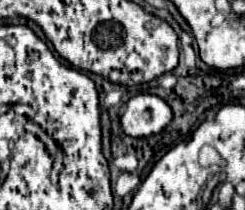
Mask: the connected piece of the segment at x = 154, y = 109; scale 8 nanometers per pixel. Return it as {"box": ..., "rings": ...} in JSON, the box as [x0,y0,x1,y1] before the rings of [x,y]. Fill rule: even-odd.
{"box":[120,95,172,137],"rings":[[[134,95],[120,117],[122,131],[130,137],[150,137],[172,121],[172,109],[158,95]]]}

